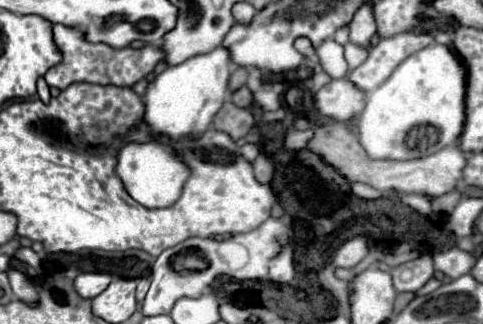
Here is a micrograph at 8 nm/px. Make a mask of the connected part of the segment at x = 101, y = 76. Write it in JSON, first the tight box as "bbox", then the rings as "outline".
{"bbox":[45,24,163,90],"outline":[[[63,24],[53,26],[55,34],[55,44],[63,52],[63,62],[51,68],[45,74],[45,80],[49,86],[65,90],[73,82],[89,82],[89,84],[113,84],[113,86],[135,86],[139,80],[147,78],[155,64],[163,60],[163,52],[155,44],[147,44],[141,50],[133,48],[123,48],[123,50],[113,50],[107,44],[91,44],[83,38],[83,32],[79,28],[67,28]]]}

